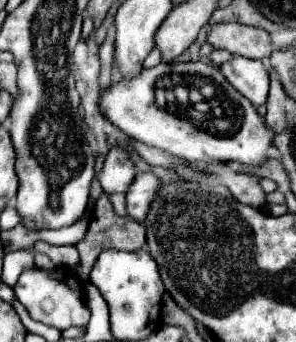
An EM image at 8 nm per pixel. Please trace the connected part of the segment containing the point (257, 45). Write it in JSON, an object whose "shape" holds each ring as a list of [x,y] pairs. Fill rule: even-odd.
{"shape":[[[237,22],[211,24],[207,30],[207,42],[215,48],[231,52],[233,56],[245,56],[253,60],[263,60],[271,54],[271,42],[265,30]]]}

